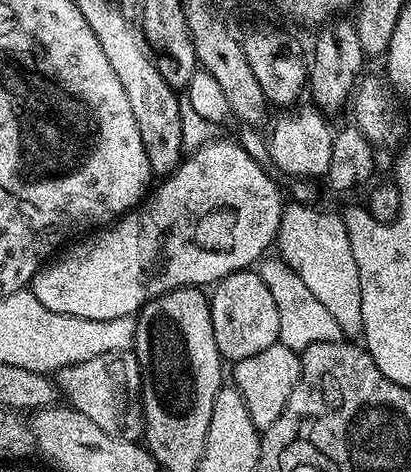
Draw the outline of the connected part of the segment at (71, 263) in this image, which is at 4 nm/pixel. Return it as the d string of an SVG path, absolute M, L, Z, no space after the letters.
M209 139L199 149L191 150L181 160L180 164L176 166L175 171L167 174L161 181L164 182L160 186L157 184L151 190L150 195L145 196L144 200L132 212L125 213L123 217L119 218L115 223L109 224L107 227L101 227L89 232L83 239L69 244L63 252L53 256L51 260L40 266L38 272L32 276L30 292L38 299L38 303L42 303L42 307L46 307L55 313L70 315L71 317L81 317L82 319L132 317L139 313L140 307L152 297L168 293L171 289L215 286L216 282L221 281L226 275L237 273L240 269L255 266L273 248L274 242L277 240L279 223L283 217L286 199L280 194L280 189L276 186L275 179L242 146L235 145L232 141Z

